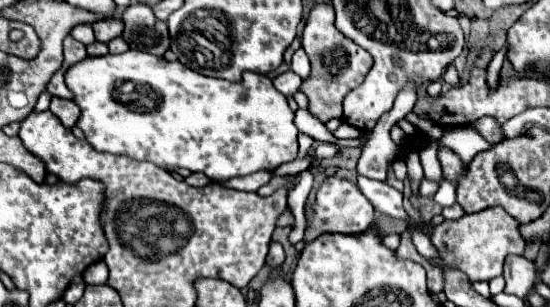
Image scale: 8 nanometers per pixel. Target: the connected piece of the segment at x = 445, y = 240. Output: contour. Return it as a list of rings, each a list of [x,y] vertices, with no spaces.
[[[487,207],[473,215],[463,215],[457,221],[443,221],[441,225],[435,225],[429,229],[429,239],[435,243],[435,249],[439,251],[439,259],[447,263],[447,267],[455,267],[463,271],[471,283],[475,281],[491,281],[493,277],[499,277],[503,273],[505,257],[515,253],[523,255],[525,241],[517,231],[519,223],[503,211],[503,207]]]

